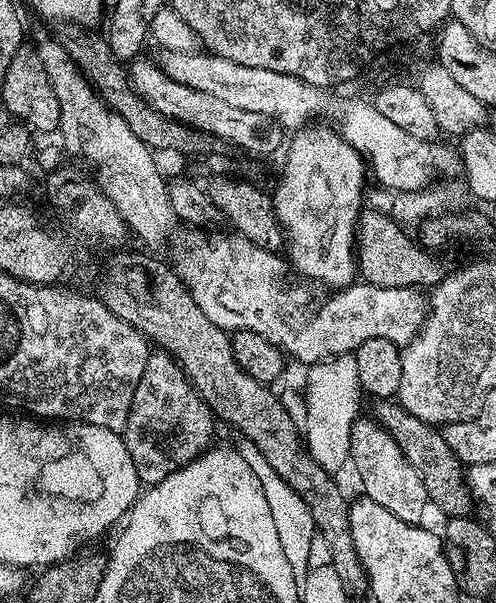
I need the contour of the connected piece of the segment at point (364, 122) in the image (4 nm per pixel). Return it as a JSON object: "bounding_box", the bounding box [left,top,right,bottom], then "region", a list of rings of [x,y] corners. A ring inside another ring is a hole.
{"bounding_box":[158,51,461,192],"region":[[[163,51],[158,58],[158,65],[164,74],[178,84],[194,88],[198,92],[206,92],[209,96],[218,96],[218,100],[231,104],[233,108],[242,108],[242,112],[258,112],[272,118],[277,124],[288,132],[295,132],[311,123],[319,114],[332,114],[331,121],[338,127],[338,133],[363,156],[367,169],[380,181],[379,185],[389,192],[402,190],[422,190],[433,185],[435,174],[461,173],[460,155],[455,149],[443,146],[440,140],[429,140],[410,136],[410,132],[398,128],[391,120],[386,120],[382,112],[378,112],[371,101],[363,102],[360,98],[331,98],[329,91],[322,86],[311,86],[298,76],[286,76],[286,72],[270,72],[270,68],[249,68],[247,64],[234,64],[234,60],[226,60],[221,54],[211,52],[176,52]]]}

